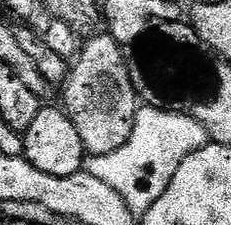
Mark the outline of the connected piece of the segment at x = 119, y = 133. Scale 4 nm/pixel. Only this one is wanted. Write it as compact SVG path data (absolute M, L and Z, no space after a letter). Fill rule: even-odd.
M108 34L89 37L81 45L78 59L73 61L61 89L65 114L72 126L76 126L80 142L84 142L91 156L112 154L112 150L120 150L120 146L132 138L140 97L134 78L130 76L130 60L122 52L125 52L123 45L117 44Z

